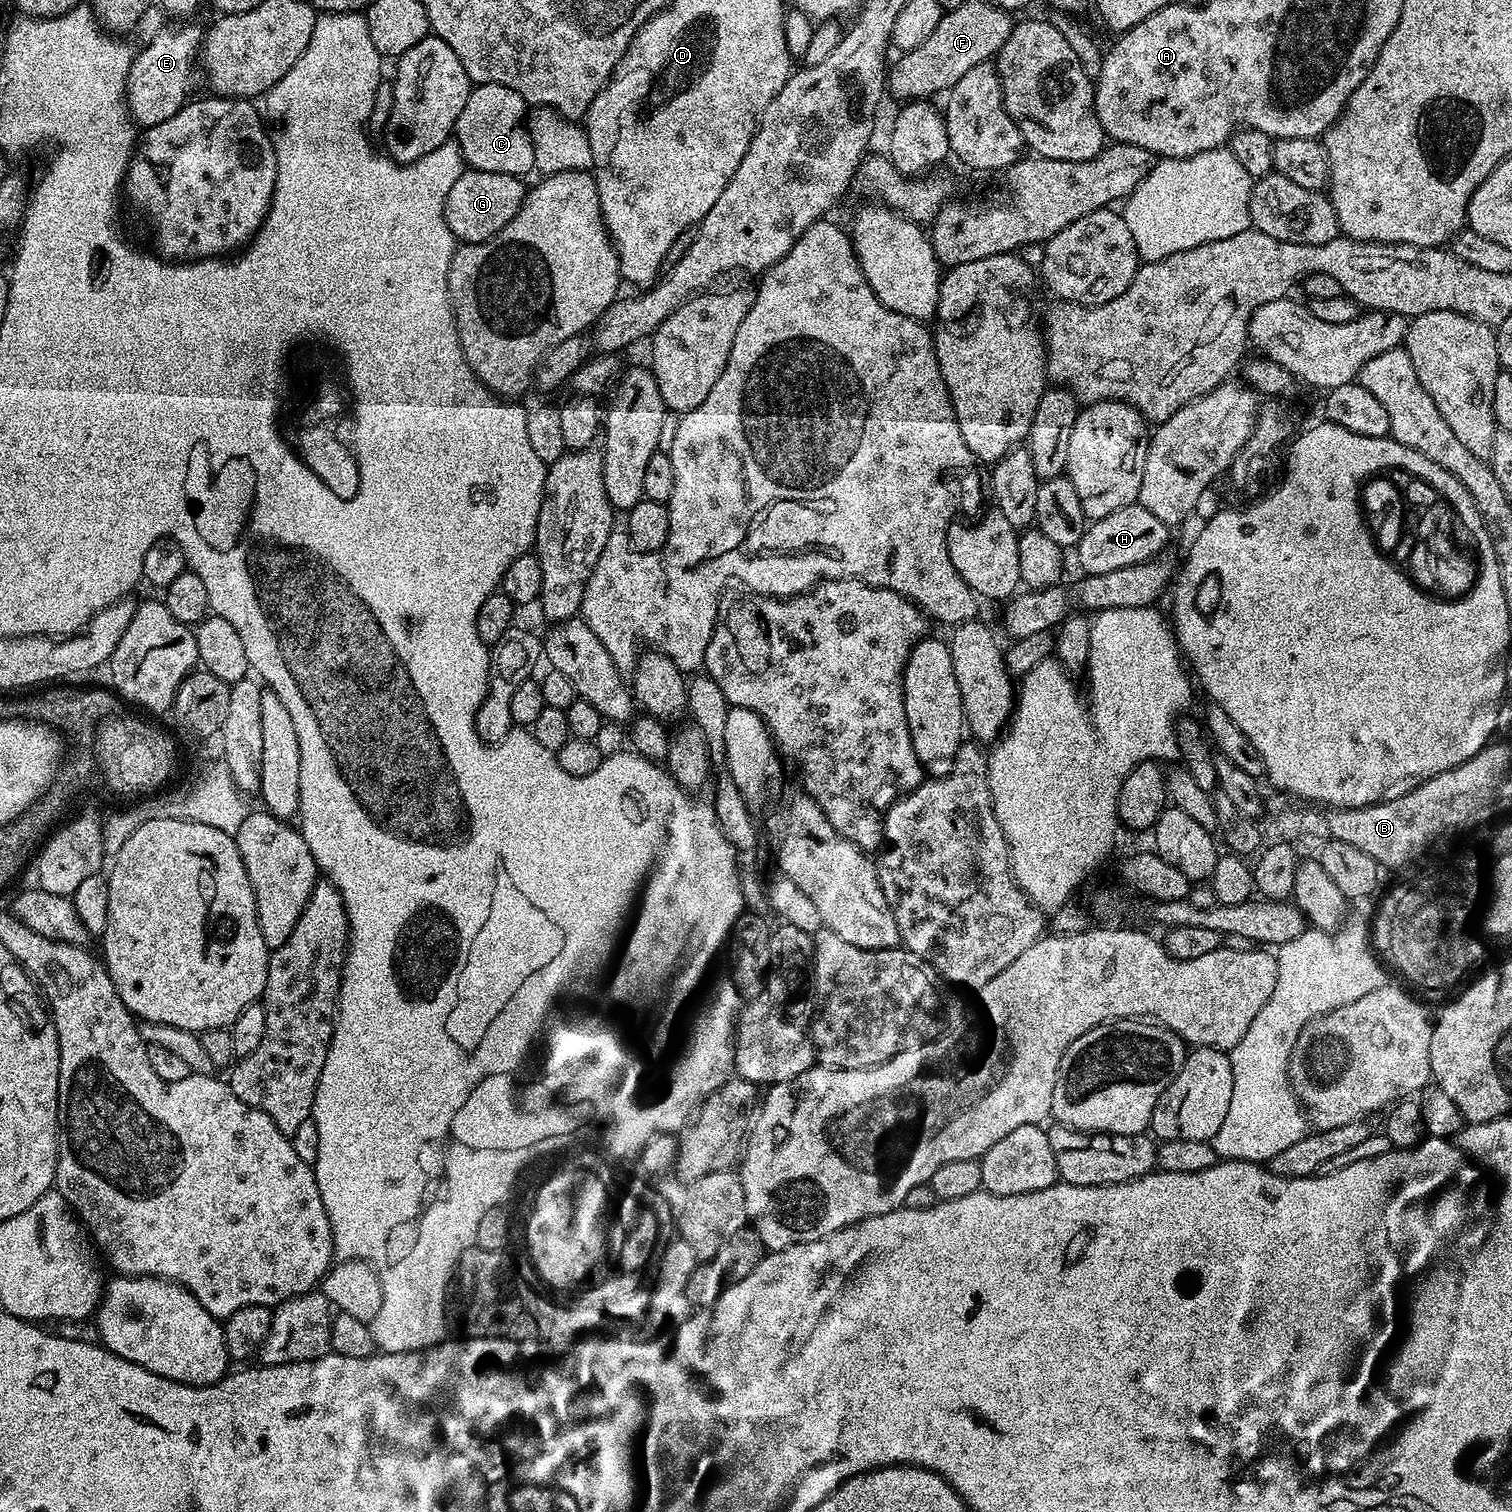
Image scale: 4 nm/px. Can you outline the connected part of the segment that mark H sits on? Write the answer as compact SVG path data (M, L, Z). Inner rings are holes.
M1137 502L1122 510L1114 510L1114 514L1106 514L1106 518L1091 521L1074 549L1074 555L1080 563L1081 573L1090 576L1110 574L1110 570L1122 570L1126 566L1156 559L1167 549L1164 547L1168 544L1168 532L1169 525L1154 518L1150 510L1146 510Z

